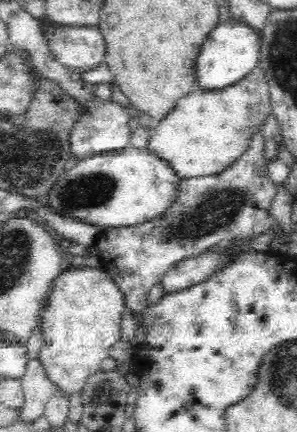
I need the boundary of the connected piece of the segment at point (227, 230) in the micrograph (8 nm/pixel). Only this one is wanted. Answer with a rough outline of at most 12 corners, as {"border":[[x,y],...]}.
{"border":[[263,124],[223,172],[179,179],[164,211],[98,229],[100,266],[142,314],[186,258],[263,234]]}

